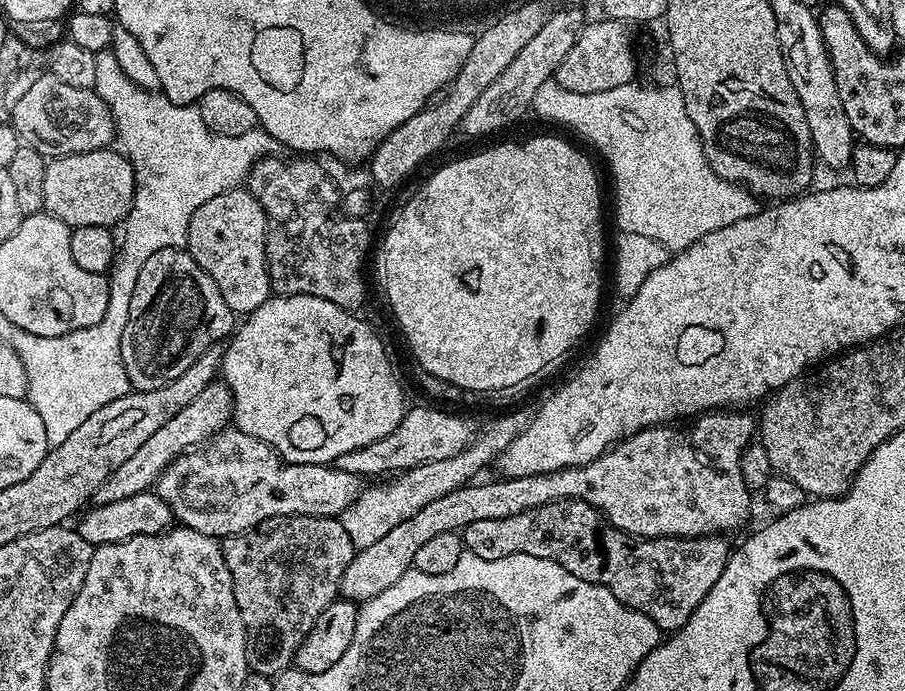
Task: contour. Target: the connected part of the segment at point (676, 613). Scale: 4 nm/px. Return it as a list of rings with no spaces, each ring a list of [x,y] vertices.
[[[555,500],[546,506],[534,506],[534,510],[522,510],[522,514],[510,514],[510,518],[485,518],[479,520],[479,522],[470,522],[470,526],[466,526],[462,530],[462,539],[465,549],[478,554],[478,558],[493,560],[494,558],[510,558],[510,554],[530,554],[534,558],[546,558],[550,562],[560,564],[566,570],[570,570],[570,574],[574,574],[586,582],[606,586],[610,590],[610,594],[614,594],[614,598],[618,598],[618,602],[622,602],[626,606],[649,616],[660,627],[661,633],[664,634],[671,634],[682,626],[686,626],[690,614],[700,605],[702,598],[706,598],[706,594],[710,594],[710,586],[714,586],[714,582],[718,582],[718,578],[722,574],[730,555],[730,547],[728,548],[727,542],[724,541],[727,539],[720,534],[715,536],[659,536],[653,540],[632,539],[613,524],[609,524],[607,519],[600,515],[597,508],[590,506],[584,500]]]

